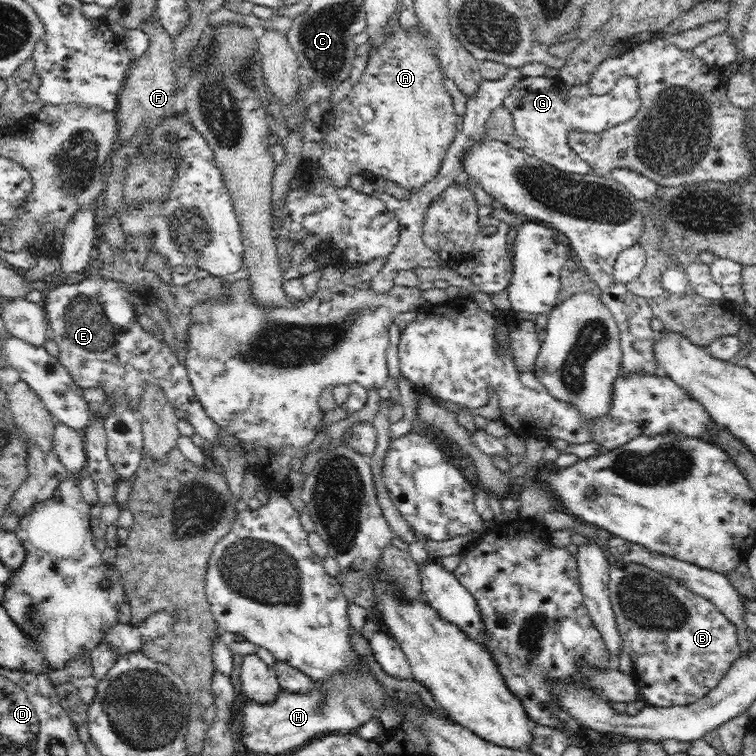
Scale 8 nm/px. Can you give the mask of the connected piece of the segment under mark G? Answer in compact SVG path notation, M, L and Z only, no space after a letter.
M540 76L523 77L502 106L506 106L513 117L516 136L510 140L510 145L551 164L558 171L583 175L591 168L568 145L570 132L600 134L627 122L639 112L641 99L637 81L630 76L622 76L616 86L604 95L592 95L586 85L570 87L560 78L546 79L546 76Z

